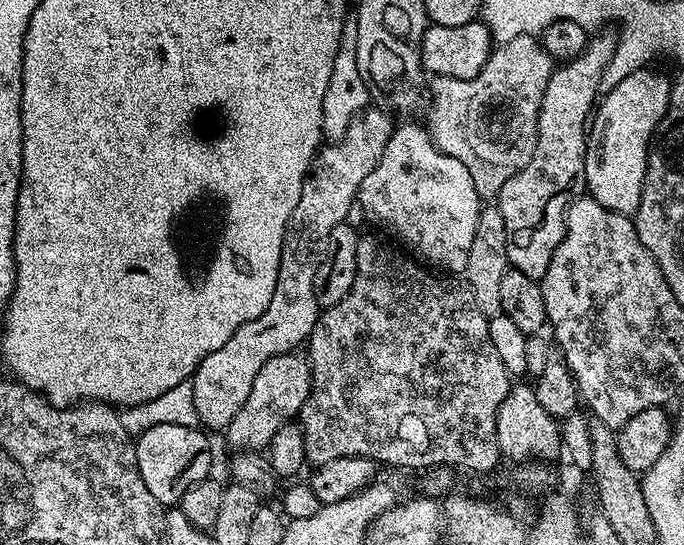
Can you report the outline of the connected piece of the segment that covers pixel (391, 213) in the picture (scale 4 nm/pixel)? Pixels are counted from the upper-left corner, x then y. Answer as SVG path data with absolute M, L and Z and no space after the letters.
M397 123L393 127L392 137L386 142L386 150L382 150L378 166L362 178L358 202L369 221L373 220L402 243L416 248L415 255L425 265L448 274L460 274L467 269L470 242L474 242L474 226L478 226L482 201L474 186L474 178L470 178L470 170L466 170L458 158L450 158L439 152L423 123Z

